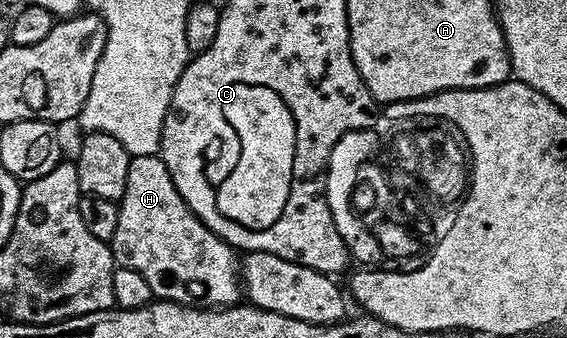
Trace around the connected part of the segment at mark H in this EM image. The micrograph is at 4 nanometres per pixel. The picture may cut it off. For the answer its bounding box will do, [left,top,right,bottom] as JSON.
[110,155,242,308]

